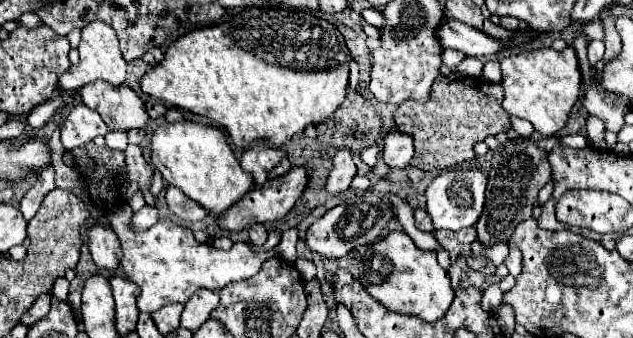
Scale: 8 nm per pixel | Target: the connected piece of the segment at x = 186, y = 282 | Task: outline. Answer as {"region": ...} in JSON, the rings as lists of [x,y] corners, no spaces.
{"region":[[[122,202],[114,212],[106,216],[122,244],[124,256],[120,266],[126,272],[128,280],[140,286],[142,294],[138,298],[138,308],[140,312],[148,314],[172,302],[186,304],[186,300],[190,300],[190,296],[200,288],[222,290],[230,282],[252,278],[260,270],[264,260],[278,254],[276,250],[256,254],[244,242],[236,242],[230,250],[216,250],[210,244],[196,242],[192,230],[180,228],[172,222],[156,222],[152,228],[144,232],[134,232],[128,226],[132,218],[132,208],[128,202]]]}

